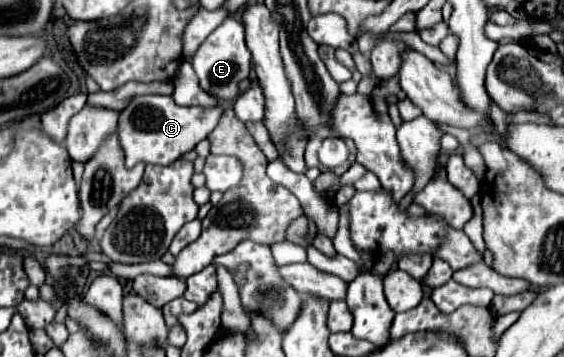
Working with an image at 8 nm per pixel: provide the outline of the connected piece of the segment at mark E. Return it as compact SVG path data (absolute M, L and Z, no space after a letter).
M233 16L225 18L225 22L207 36L197 52L191 58L191 66L199 76L199 86L215 96L219 102L231 102L239 94L239 82L249 78L251 72L251 52L245 46L245 28Z

